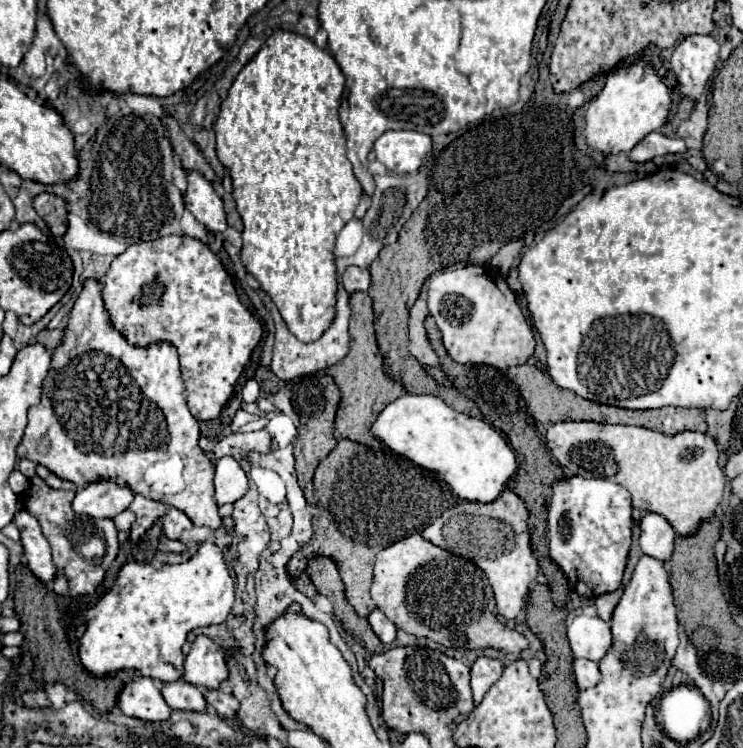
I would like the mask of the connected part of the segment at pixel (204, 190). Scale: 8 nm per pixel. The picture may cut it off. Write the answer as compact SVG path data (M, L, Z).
M198 171L188 173L184 205L208 231L222 233L226 229L226 213L222 207L222 199Z

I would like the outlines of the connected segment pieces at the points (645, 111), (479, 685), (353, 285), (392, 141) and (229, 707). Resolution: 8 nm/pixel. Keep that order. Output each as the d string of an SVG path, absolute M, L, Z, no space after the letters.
M642 59L630 69L616 69L606 77L604 89L592 99L586 111L584 139L586 145L602 155L630 151L648 133L660 129L668 117L670 91L658 77L658 73Z
M478 657L472 665L472 693L474 693L474 705L478 705L486 691L500 679L504 671L504 665L500 659L492 657Z
M348 267L342 275L342 283L348 293L354 291L366 291L370 287L370 271L362 267Z
M386 131L374 143L376 159L394 173L416 173L430 149L430 135L418 131Z
M214 689L214 691L208 691L206 693L206 701L218 711L220 717L234 717L238 713L238 699L230 693L222 693L220 689Z

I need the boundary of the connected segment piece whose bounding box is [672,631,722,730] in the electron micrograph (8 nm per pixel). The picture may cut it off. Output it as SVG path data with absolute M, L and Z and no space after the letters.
M684 631L680 633L680 645L678 645L678 651L676 651L674 659L672 659L672 667L676 667L676 669L680 669L682 673L686 673L688 679L702 691L702 695L710 703L712 715L710 730L713 730L718 722L718 709L722 699L718 701L718 699L714 697L712 685L714 685L714 683L720 683L720 681L714 681L712 677L706 677L706 675L702 673L702 669L700 669L700 665L698 665L698 657L696 657L696 647L688 641L688 637L684 635Z

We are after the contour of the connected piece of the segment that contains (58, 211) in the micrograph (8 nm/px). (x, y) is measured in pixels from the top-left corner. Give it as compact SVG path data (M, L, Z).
M40 193L34 199L34 209L44 217L54 237L62 237L68 227L68 207L66 201L54 193Z

